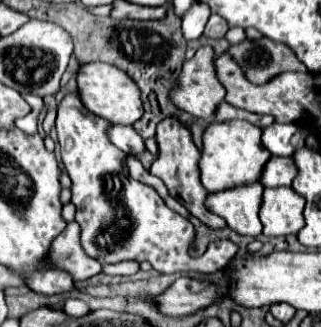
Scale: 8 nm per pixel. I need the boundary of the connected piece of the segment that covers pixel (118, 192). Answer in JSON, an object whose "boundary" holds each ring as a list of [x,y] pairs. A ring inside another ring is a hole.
{"boundary":[[[78,91],[68,93],[60,101],[56,133],[64,167],[72,179],[72,203],[78,207],[76,221],[82,227],[82,247],[86,253],[100,263],[118,263],[124,259],[134,259],[140,263],[148,261],[160,273],[196,269],[210,275],[216,269],[222,269],[238,247],[232,241],[222,239],[210,243],[202,257],[190,257],[188,251],[196,243],[194,225],[174,213],[154,187],[128,177],[128,155],[108,139],[108,129],[110,121],[90,113],[84,107]]]}

